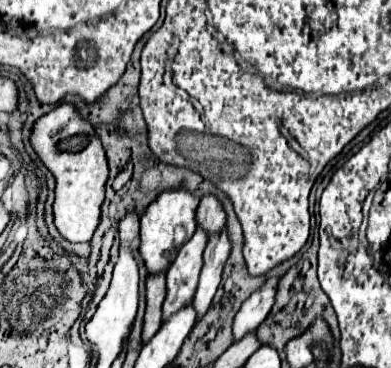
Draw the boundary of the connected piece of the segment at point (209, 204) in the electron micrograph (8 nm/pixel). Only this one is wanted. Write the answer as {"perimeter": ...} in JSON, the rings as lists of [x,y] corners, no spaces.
{"perimeter":[[[211,193],[203,195],[197,209],[197,225],[203,227],[209,235],[213,235],[213,233],[219,233],[225,223],[227,223],[227,215],[221,201]]]}

